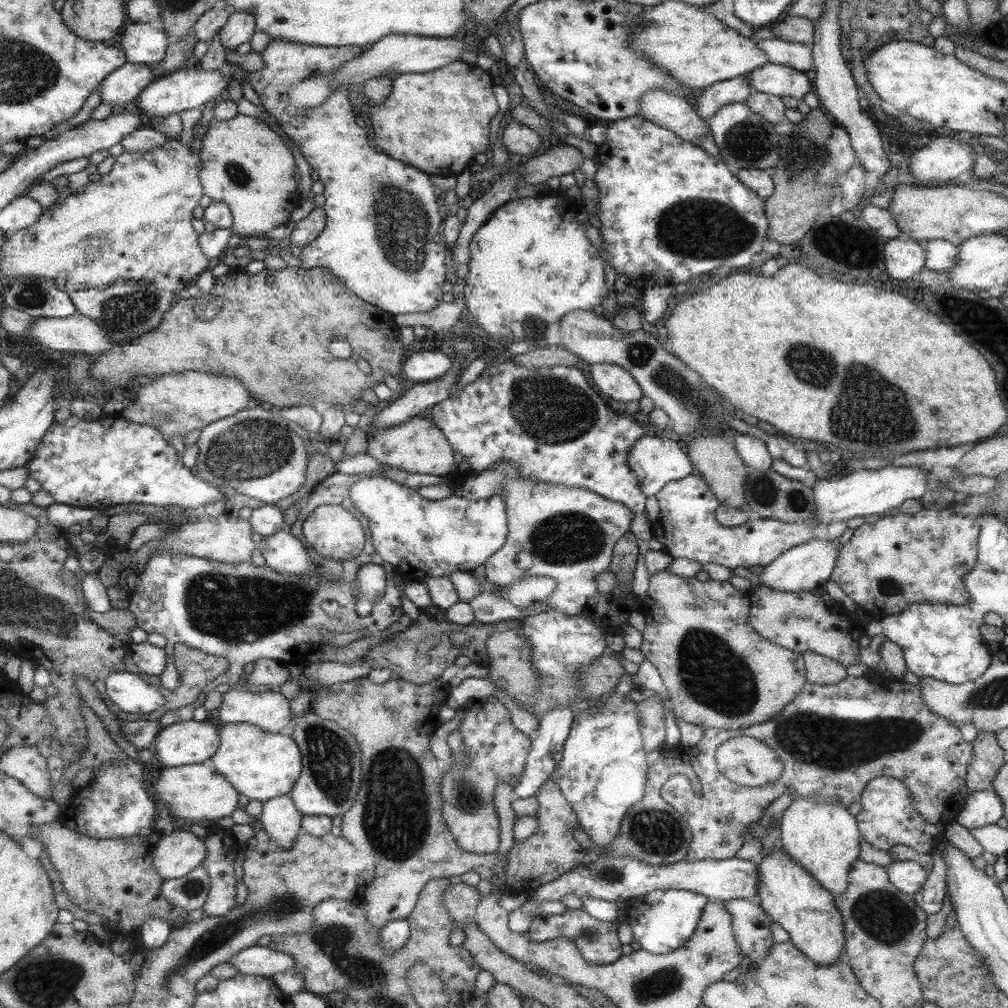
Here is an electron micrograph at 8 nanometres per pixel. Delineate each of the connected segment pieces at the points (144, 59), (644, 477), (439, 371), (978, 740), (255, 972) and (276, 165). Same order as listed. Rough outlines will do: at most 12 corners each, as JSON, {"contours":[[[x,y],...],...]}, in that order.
{"contours":[[[127,24],[117,45],[128,63],[159,64],[171,44],[165,28]],[[640,436],[627,465],[655,496],[691,472],[673,438]],[[437,346],[404,358],[407,384],[439,380],[451,360]],[[978,732],[966,768],[967,794],[990,788],[1004,763],[994,733]],[[255,945],[230,963],[238,974],[269,978],[295,968],[286,953]],[[212,119],[205,195],[233,234],[285,224],[296,166],[267,123]]]}

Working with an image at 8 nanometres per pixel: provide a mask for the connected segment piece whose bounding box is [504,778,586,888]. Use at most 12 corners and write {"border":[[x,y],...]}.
{"border":[[553,778],[534,794],[538,830],[508,850],[507,886],[549,883],[586,861],[577,814]]}

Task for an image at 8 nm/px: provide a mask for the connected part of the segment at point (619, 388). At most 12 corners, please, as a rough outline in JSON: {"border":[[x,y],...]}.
{"border":[[591,364],[588,379],[599,396],[638,401],[640,386],[614,364]]}

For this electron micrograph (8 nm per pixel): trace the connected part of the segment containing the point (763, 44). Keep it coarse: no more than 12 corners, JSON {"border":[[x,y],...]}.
{"border":[[759,40],[767,63],[813,71],[809,45]]}

